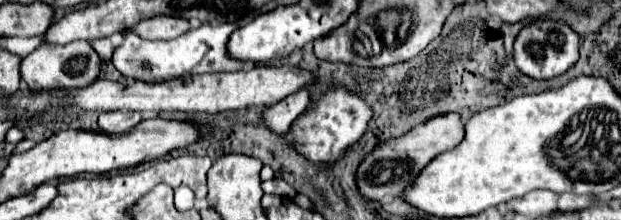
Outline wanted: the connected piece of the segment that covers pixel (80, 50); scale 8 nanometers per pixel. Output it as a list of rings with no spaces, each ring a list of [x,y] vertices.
[[[74,41],[68,45],[52,45],[52,43],[40,43],[26,59],[22,59],[22,79],[32,91],[52,91],[52,89],[82,89],[94,83],[100,75],[102,59],[92,49],[90,43]]]

